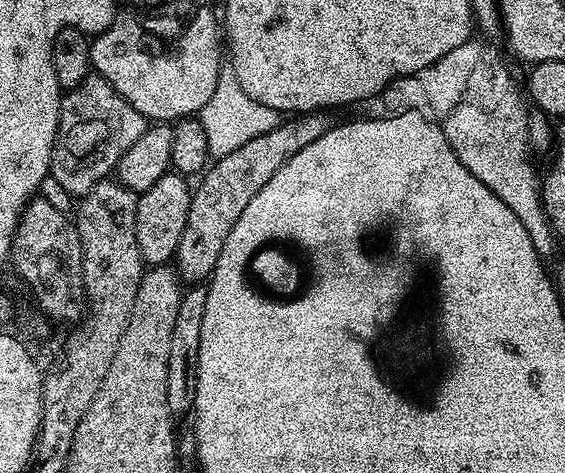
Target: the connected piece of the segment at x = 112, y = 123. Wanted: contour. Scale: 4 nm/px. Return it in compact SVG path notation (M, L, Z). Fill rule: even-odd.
M94 73L79 87L72 87L60 98L59 124L51 154L50 178L60 182L72 197L82 197L116 170L124 153L143 136L149 121L107 79Z

